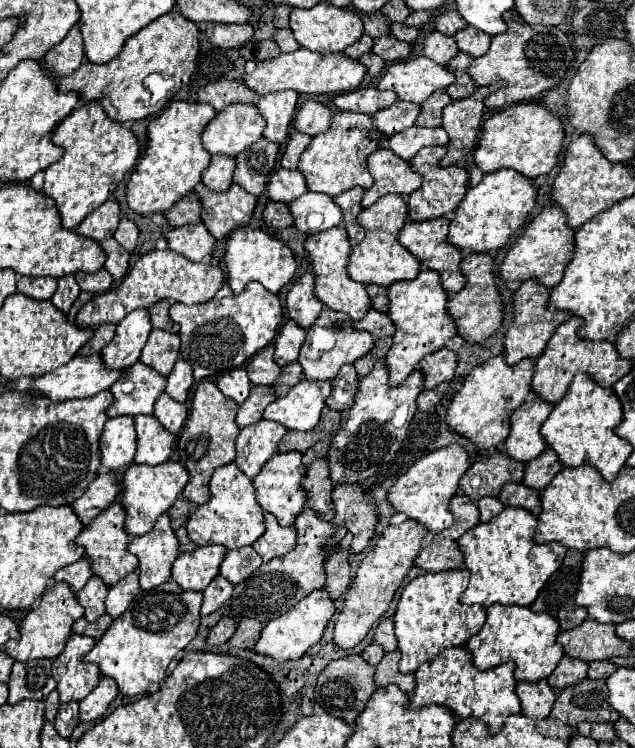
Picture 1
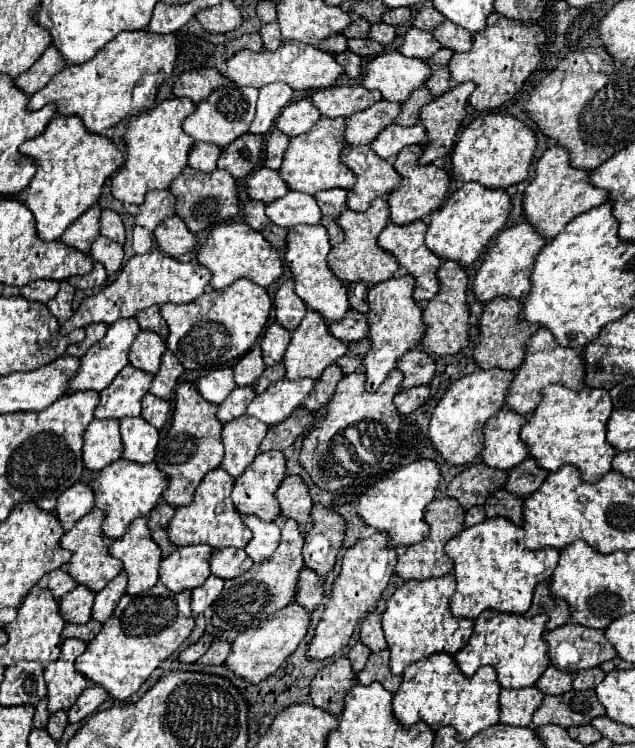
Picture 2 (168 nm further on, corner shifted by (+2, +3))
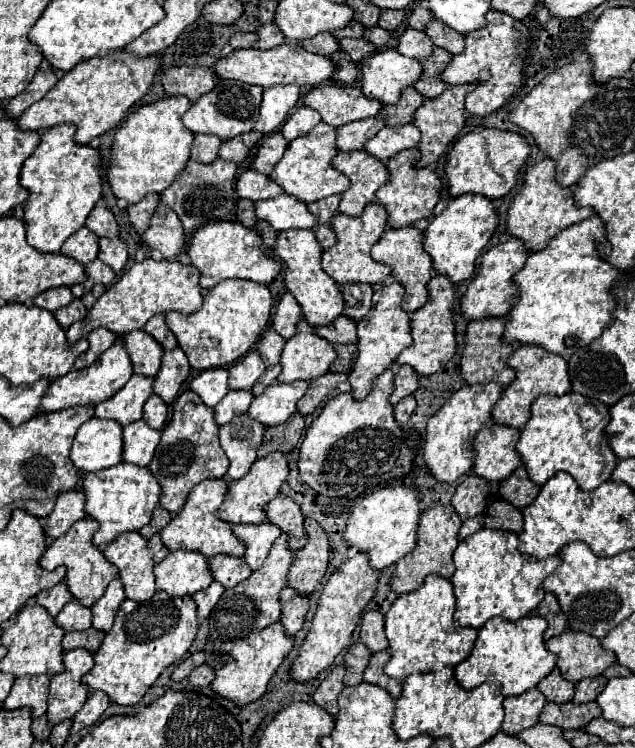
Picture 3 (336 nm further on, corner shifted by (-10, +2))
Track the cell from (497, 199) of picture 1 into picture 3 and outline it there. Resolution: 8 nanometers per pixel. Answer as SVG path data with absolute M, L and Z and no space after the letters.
M464 194L456 196L442 214L434 216L430 226L426 228L424 250L434 260L434 268L438 274L446 274L452 282L468 280L474 274L476 260L484 246L490 242L492 234L500 224L498 210L492 200L482 194Z

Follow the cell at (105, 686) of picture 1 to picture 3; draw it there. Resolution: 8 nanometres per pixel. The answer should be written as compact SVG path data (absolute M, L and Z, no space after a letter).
M92 692L88 702L84 704L84 708L74 716L74 724L72 724L72 730L74 732L80 732L92 724L98 722L98 718L104 714L104 710L110 706L110 698L108 694L104 692Z

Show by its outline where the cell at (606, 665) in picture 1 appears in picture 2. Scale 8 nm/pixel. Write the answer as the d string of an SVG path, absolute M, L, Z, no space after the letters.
M594 667L594 669L584 669L584 671L578 671L574 675L574 683L572 683L572 689L574 691L584 691L584 689L594 689L600 681L604 679L604 671L600 667Z

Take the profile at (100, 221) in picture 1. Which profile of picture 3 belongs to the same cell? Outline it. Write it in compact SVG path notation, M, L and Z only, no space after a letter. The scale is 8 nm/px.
M82 226L78 232L74 232L62 246L62 254L78 260L80 264L88 264L98 258L98 242L100 236Z

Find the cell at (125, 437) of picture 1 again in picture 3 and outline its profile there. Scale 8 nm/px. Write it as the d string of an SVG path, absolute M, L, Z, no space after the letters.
M92 418L80 426L70 458L78 470L98 472L122 462L122 426L112 420Z

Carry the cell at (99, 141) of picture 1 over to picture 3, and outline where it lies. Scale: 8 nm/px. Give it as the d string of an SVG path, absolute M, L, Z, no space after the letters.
M58 124L54 128L44 130L40 146L34 150L30 158L26 158L20 172L20 182L24 184L24 188L30 190L30 196L24 206L24 222L28 226L26 238L40 252L60 252L64 240L84 226L94 204L102 198L102 172L104 172L102 154L98 148L92 148L90 144L78 144L74 140L74 134L76 134L74 124Z

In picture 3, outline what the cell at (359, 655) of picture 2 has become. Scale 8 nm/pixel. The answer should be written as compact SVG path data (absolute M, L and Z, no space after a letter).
M356 642L356 644L350 644L348 648L348 654L344 658L344 666L346 666L346 680L344 684L346 686L356 686L362 682L362 674L370 662L370 650L362 644L362 642Z

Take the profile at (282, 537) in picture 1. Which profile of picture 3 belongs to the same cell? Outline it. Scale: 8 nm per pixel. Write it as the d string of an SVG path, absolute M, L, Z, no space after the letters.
M270 522L234 524L232 530L248 546L244 558L246 558L246 562L252 570L258 570L264 564L264 560L268 556L268 550L276 542L276 538L282 534L282 530L278 526L272 526Z

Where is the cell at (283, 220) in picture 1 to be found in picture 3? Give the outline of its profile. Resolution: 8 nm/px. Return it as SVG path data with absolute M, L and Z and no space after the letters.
M238 200L236 204L236 220L242 222L248 228L254 228L258 218L254 214L254 202L252 200Z

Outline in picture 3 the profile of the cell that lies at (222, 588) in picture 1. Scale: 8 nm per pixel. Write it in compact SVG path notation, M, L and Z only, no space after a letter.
M212 582L208 588L196 592L192 598L198 606L198 616L208 618L208 614L212 612L212 608L216 606L216 602L220 600L222 594L224 594L224 586L220 586L220 582Z

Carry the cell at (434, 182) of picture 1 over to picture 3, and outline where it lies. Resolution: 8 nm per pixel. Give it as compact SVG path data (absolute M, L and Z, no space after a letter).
M408 148L408 150L402 150L400 154L396 154L396 158L390 158L386 164L392 178L386 186L382 186L376 192L376 198L380 204L384 204L384 208L388 212L388 224L392 228L406 228L406 226L412 226L414 222L418 222L420 218L430 218L434 214L434 206L440 200L442 178L434 170L418 168L418 160L420 160L420 150Z

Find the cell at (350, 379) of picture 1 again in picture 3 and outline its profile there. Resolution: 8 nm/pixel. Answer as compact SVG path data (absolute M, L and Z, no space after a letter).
M328 372L316 380L310 382L310 388L308 388L308 394L300 400L300 406L298 406L298 412L300 414L312 414L324 400L340 394L340 392L348 392L350 390L350 384L348 384L348 374L340 372Z

